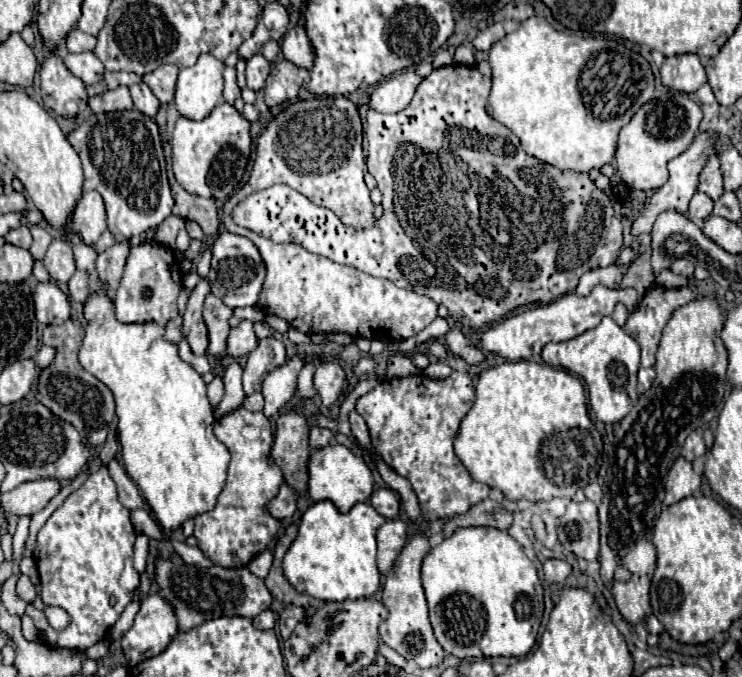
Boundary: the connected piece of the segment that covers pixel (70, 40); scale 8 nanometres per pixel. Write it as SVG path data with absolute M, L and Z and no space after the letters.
M74 28L68 36L66 36L66 52L92 52L96 48L96 38L88 36L84 32L80 32L78 28Z

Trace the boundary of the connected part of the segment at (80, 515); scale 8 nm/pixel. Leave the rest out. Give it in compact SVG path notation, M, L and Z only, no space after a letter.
M106 466L90 474L40 528L36 566L42 602L44 606L60 606L70 614L70 624L64 630L54 630L44 610L42 614L30 614L42 638L48 640L52 648L84 652L104 640L108 628L114 626L124 608L132 602L132 594L140 582L140 574L132 564L134 540L136 532L130 522L130 510L120 504L116 482L110 478Z

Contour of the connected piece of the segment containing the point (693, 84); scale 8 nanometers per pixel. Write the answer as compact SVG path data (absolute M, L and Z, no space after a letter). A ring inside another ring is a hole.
M680 54L680 56L670 56L660 68L662 84L678 90L678 92L696 92L702 84L708 82L706 70L696 54Z

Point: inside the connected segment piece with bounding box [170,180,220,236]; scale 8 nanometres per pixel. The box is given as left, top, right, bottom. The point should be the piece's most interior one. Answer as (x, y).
(203, 211)

